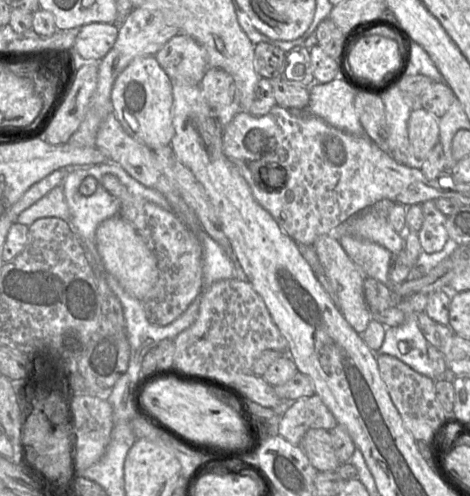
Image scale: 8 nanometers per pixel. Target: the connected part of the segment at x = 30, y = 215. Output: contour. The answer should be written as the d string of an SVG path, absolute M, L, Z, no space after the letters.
M62 184L53 188L32 206L22 211L16 222L29 227L35 221L48 217L60 218L70 224L70 211Z

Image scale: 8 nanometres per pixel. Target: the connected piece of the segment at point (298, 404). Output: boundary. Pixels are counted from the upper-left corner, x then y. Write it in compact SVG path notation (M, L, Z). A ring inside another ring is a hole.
M304 396L291 402L279 418L277 434L294 445L298 445L305 433L312 428L327 431L338 422L319 396Z

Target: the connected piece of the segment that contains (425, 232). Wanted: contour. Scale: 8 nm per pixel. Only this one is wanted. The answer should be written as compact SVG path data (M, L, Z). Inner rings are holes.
M426 201L421 207L424 221L418 236L422 250L427 253L439 252L450 239L445 227L447 216L436 207L434 201Z

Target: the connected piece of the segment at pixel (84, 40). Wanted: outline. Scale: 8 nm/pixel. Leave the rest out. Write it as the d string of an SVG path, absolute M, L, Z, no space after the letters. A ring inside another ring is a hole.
M93 22L83 25L75 40L75 49L86 61L100 61L114 46L119 25Z

